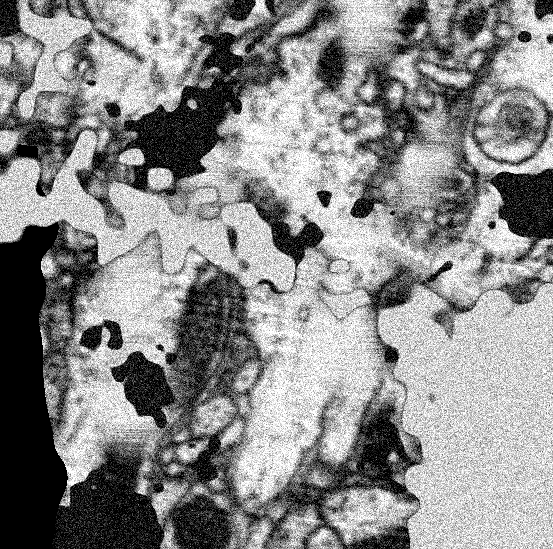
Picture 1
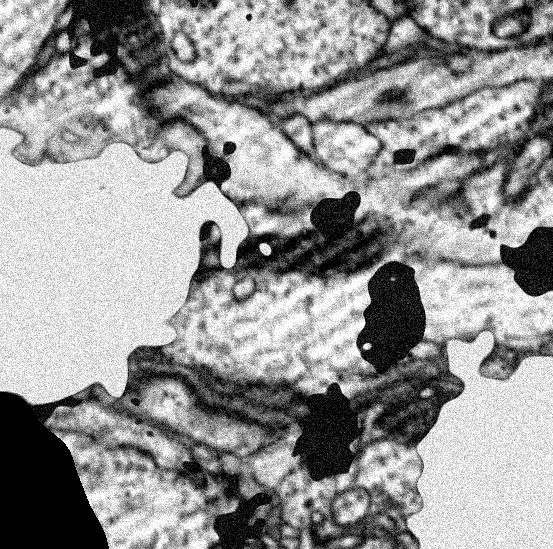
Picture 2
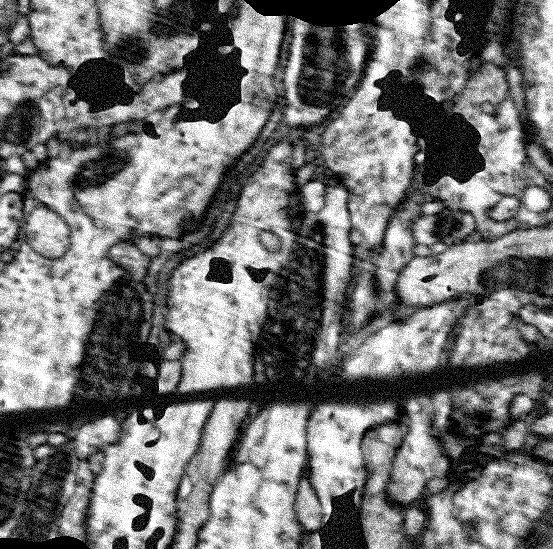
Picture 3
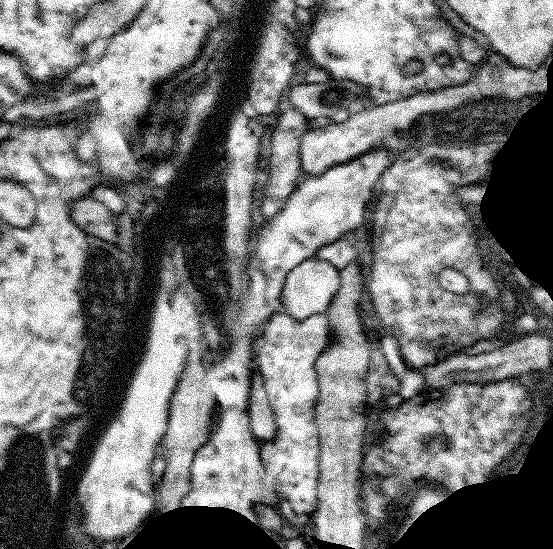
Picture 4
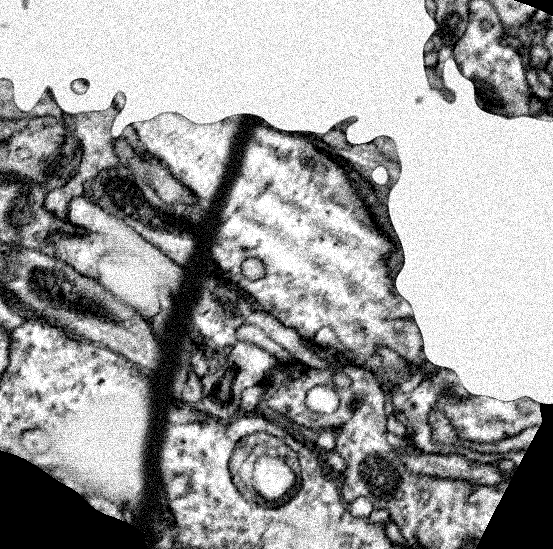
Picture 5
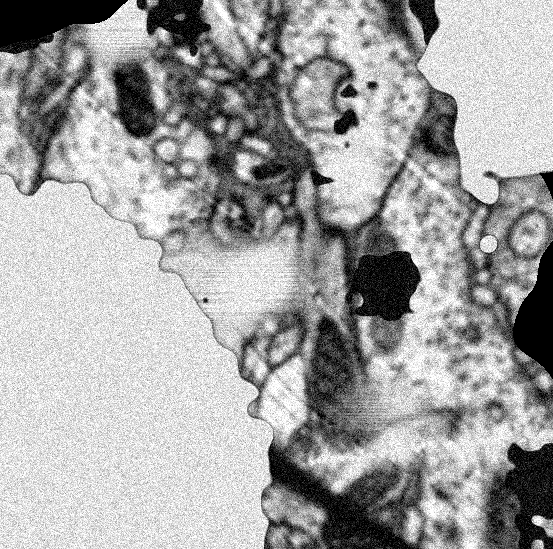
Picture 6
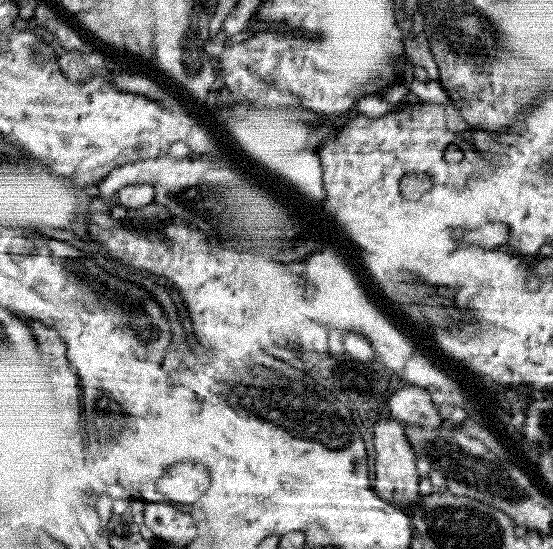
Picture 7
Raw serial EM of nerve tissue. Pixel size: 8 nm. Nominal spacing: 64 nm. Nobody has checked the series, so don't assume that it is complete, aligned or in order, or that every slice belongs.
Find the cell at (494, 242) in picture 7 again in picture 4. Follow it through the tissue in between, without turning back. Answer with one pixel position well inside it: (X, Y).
(264, 425)

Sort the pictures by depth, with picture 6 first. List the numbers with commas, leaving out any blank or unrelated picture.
6, 1, 5, 2, 4, 3, 7

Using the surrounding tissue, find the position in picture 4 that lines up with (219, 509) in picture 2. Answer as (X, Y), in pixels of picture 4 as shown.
(52, 82)

